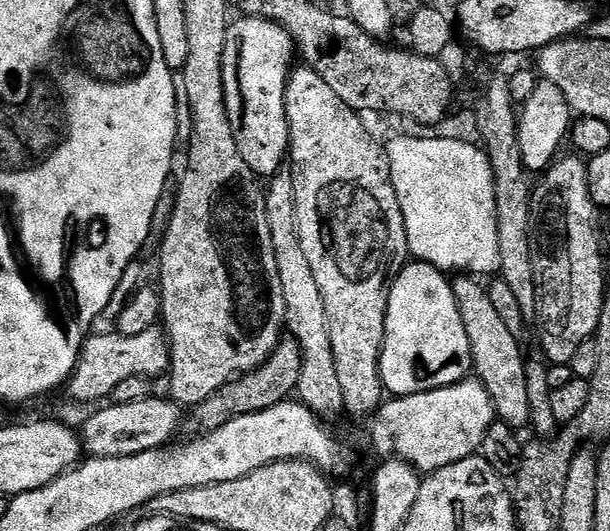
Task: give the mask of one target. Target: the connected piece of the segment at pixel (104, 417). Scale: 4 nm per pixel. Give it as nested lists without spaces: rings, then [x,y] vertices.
[[[152,394],[148,397],[144,402],[124,402],[123,404],[116,404],[113,402],[107,403],[105,406],[107,408],[102,408],[99,412],[94,412],[90,417],[87,418],[86,421],[83,422],[82,428],[80,427],[80,435],[82,437],[82,446],[83,449],[91,457],[103,460],[104,458],[120,458],[121,456],[135,456],[136,454],[144,454],[148,450],[156,450],[157,448],[165,448],[167,445],[171,443],[175,439],[174,435],[178,432],[178,427],[182,424],[182,412],[183,409],[179,407],[179,405],[175,404],[173,399],[165,398],[166,400],[157,400],[157,395]]]

